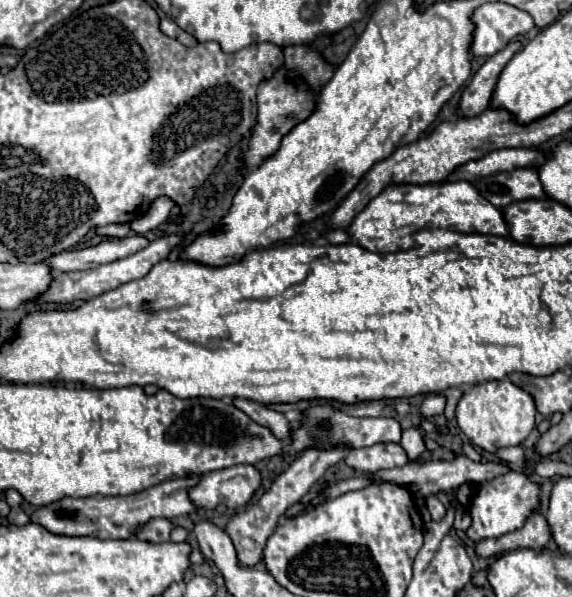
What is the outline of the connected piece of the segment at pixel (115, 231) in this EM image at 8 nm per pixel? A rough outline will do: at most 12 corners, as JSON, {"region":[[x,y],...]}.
{"region":[[105,225],[97,229],[97,235],[123,239],[129,229],[125,225]]}

